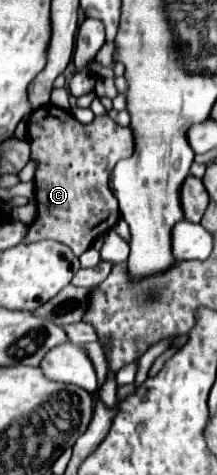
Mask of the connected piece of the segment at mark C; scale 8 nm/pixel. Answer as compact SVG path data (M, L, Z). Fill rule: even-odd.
M55 104L41 106L31 112L27 122L27 138L31 144L31 158L39 162L35 172L35 202L37 202L37 218L29 226L27 236L23 238L25 244L39 242L39 240L57 240L67 244L75 256L81 256L95 238L107 234L121 218L117 210L117 200L109 188L109 176L113 166L121 158L129 158L133 154L133 132L131 128L123 128L115 124L107 114L95 116L91 124L81 124L69 110L57 108ZM97 188L101 196L89 196L89 192Z

